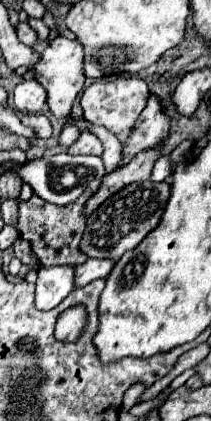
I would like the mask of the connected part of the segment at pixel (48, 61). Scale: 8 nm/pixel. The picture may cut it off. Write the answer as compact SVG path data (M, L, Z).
M59 36L41 52L39 62L27 68L27 70L35 72L35 80L45 88L47 104L49 104L49 110L55 118L71 116L73 102L85 84L85 76L81 74L81 58L83 58L81 44L77 40L67 40L67 38Z

